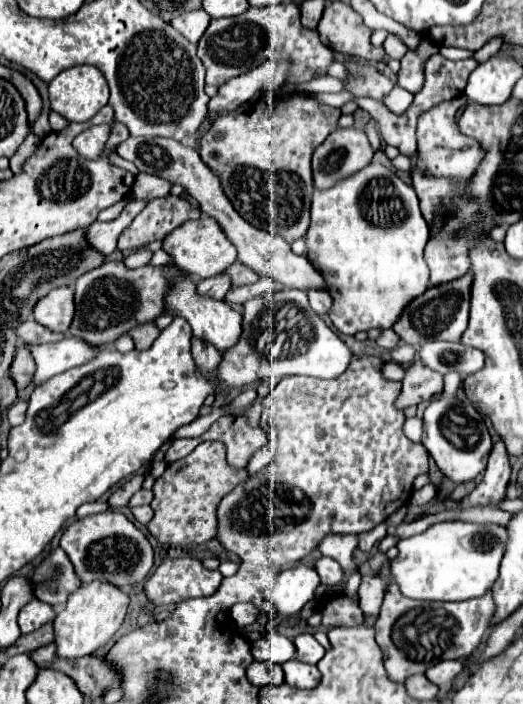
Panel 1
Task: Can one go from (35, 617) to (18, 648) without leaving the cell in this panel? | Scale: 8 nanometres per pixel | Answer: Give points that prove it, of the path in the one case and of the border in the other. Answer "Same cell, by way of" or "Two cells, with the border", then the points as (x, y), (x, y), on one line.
Two cells, with the border (22, 635), (30, 634), (30, 632), (34, 632), (34, 630), (37, 630), (38, 628), (45, 626), (48, 622), (53, 622)

